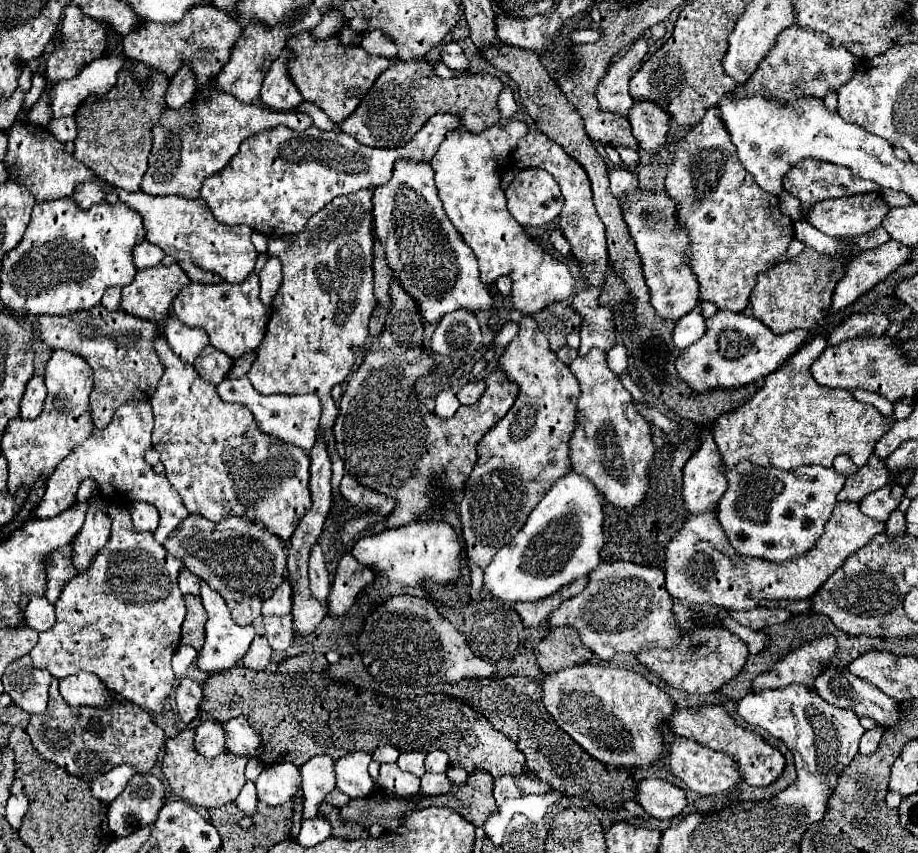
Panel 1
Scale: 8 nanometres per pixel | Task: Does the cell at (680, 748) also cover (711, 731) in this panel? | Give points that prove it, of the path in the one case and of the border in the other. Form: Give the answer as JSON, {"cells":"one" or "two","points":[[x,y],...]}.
{"cells":"two","points":[[677,736],[693,739],[693,741],[697,741],[697,743],[705,747],[725,753],[726,756],[729,756],[736,763],[741,774],[742,784]]}

